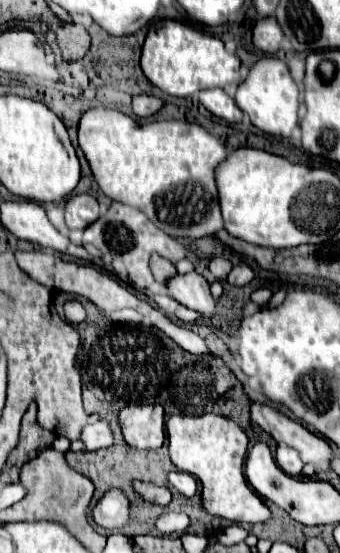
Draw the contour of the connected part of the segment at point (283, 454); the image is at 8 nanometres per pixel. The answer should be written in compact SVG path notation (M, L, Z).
M284 444L278 446L276 462L290 476L300 476L300 472L302 472L302 460L300 460L298 452L294 448L290 448L290 446L284 446Z

